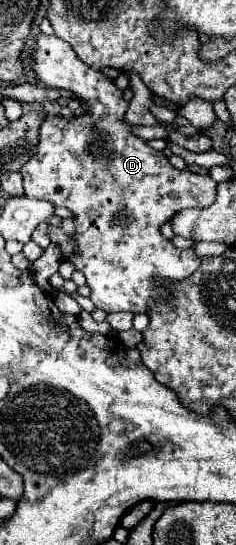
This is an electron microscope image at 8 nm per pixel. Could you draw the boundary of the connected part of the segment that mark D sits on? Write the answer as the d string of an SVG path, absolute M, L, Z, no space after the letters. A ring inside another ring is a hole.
M37 36L33 52L33 70L37 78L51 88L61 88L75 92L83 104L83 116L65 120L61 116L49 114L41 126L41 142L37 154L21 166L25 196L47 200L53 206L65 206L73 212L75 234L67 236L61 228L49 228L49 238L59 246L61 258L71 262L75 270L83 272L87 286L91 290L89 298L101 310L109 312L147 312L149 298L155 298L157 290L151 280L155 276L183 280L191 276L201 264L193 250L179 250L161 234L161 226L169 222L179 210L185 208L207 208L215 202L215 180L207 174L195 174L189 170L175 170L163 152L155 152L145 138L139 138L131 132L131 124L125 122L125 112L129 102L123 98L123 90L115 86L113 80L101 72L83 64L75 50L59 40L57 36Z

